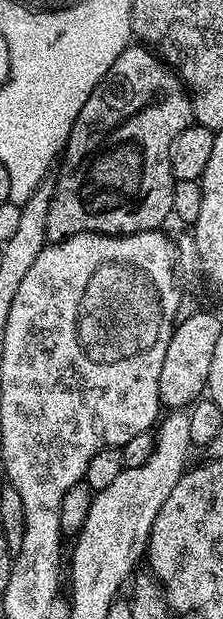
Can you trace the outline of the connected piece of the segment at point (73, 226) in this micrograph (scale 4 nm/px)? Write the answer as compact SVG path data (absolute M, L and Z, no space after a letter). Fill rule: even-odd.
M128 46L119 55L117 62L113 62L113 66L109 66L105 78L95 87L93 94L89 94L85 106L81 106L81 114L77 114L77 118L73 122L71 133L67 139L67 146L61 153L61 163L58 165L58 168L60 167L59 176L54 177L55 189L49 206L49 222L47 223L48 241L63 240L66 236L76 236L82 232L100 232L106 236L128 236L138 232L153 232L162 229L167 216L169 220L172 215L173 186L176 181L169 166L169 146L173 146L173 138L177 138L177 134L181 134L181 130L185 130L192 123L191 97L187 89L184 88L182 80L167 67L166 63L152 49L146 46Z

